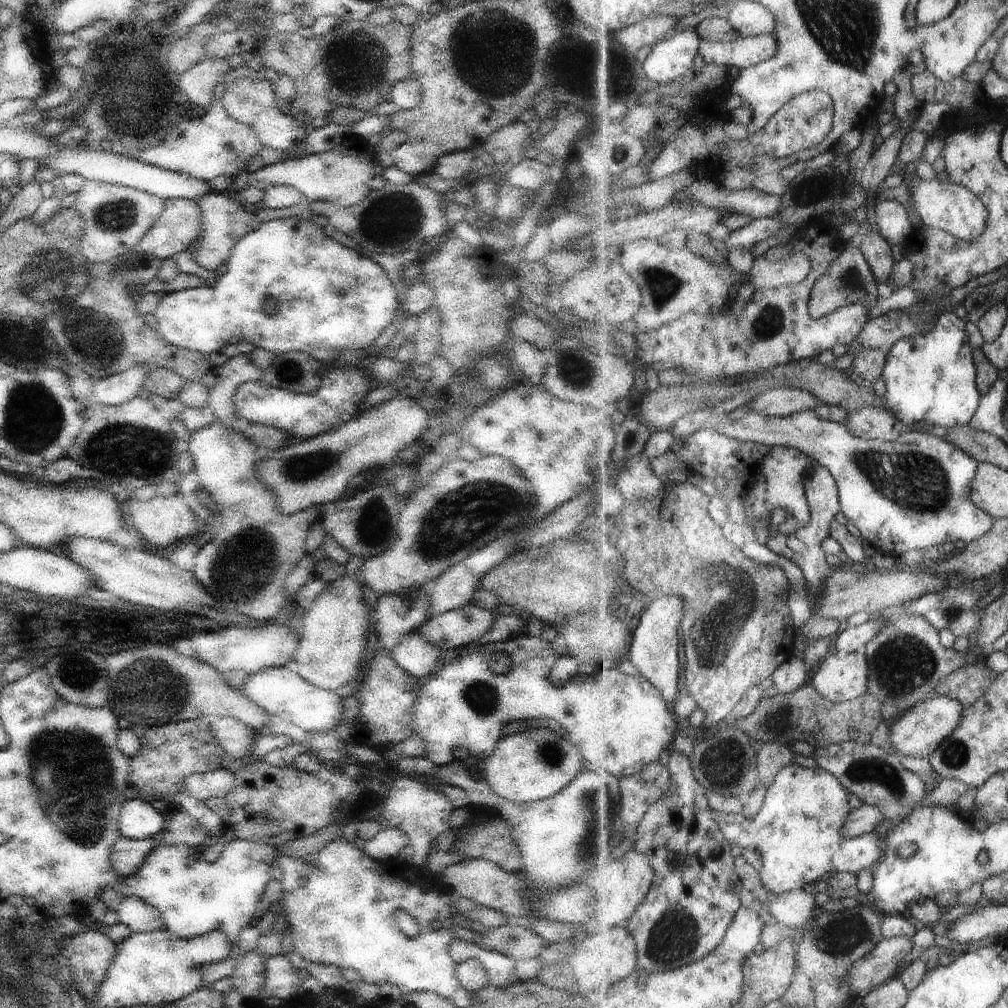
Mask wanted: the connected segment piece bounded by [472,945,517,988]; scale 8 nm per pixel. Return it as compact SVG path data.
M477 945L472 952L484 965L489 983L496 988L506 988L517 981L515 960L488 947Z

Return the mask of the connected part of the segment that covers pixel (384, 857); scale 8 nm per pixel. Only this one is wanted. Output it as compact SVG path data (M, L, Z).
M384 828L371 841L365 841L357 836L349 843L362 849L377 861L388 861L396 860L397 854L400 854L409 844L409 836L400 829Z

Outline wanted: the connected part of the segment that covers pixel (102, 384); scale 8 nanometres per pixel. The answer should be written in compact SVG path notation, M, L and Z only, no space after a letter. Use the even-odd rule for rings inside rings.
M138 365L122 374L95 380L93 400L98 400L105 405L121 405L138 394L138 388L146 383L144 380L147 375L147 368Z

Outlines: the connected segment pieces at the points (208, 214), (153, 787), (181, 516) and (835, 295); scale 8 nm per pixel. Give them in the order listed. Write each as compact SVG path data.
M212 190L197 203L203 213L204 228L200 240L194 246L196 252L194 260L202 268L214 272L218 266L227 264L236 243L244 238L244 235L256 230L262 222L256 218L256 214L242 208L243 204L234 193L220 193Z
M211 716L190 719L146 729L140 739L140 752L131 758L129 784L136 788L138 799L156 805L159 800L172 796L185 784L189 773L211 773L222 769L220 760L227 756L214 734Z
M172 494L172 496L154 496L150 502L138 502L132 500L130 508L132 508L132 520L134 520L134 528L138 530L138 534L152 546L156 548L173 548L181 542L188 541L189 536L193 536L201 531L203 527L193 510L187 505L188 499L182 494Z
M847 245L829 272L816 283L811 296L812 316L819 319L852 303L865 304L869 309L876 308L880 304L880 290L878 290L880 286L878 284L879 280L876 278L874 269L864 251Z

